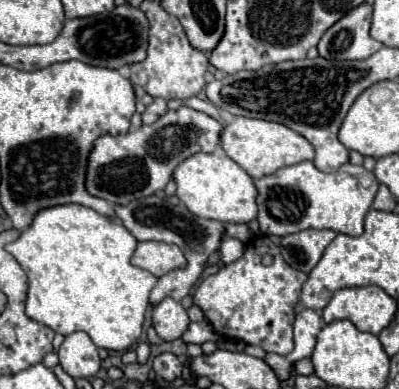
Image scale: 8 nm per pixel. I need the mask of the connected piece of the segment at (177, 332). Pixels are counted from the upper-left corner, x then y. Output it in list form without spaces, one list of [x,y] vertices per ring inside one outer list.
[[[167,297],[153,307],[153,327],[157,335],[165,341],[173,341],[181,337],[189,325],[189,317],[179,301]]]

